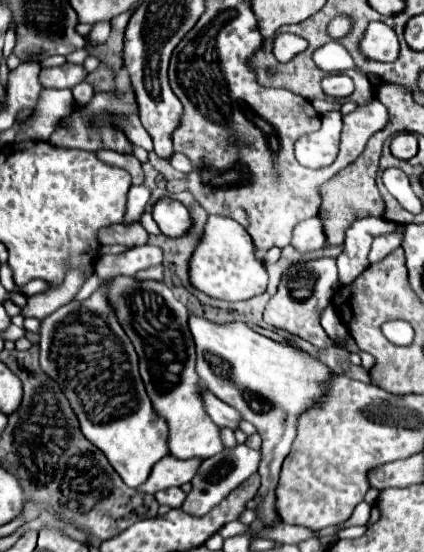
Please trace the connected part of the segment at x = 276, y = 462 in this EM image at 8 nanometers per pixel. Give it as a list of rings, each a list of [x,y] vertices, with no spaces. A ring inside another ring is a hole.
[[[191,314],[189,330],[197,350],[195,370],[205,388],[211,390],[225,404],[239,410],[239,414],[249,420],[263,438],[263,458],[259,464],[261,486],[253,500],[257,502],[257,520],[263,522],[263,528],[273,528],[281,522],[281,516],[277,512],[275,488],[279,480],[281,462],[289,454],[291,442],[295,438],[297,414],[301,414],[301,410],[307,410],[321,398],[331,372],[317,358],[293,346],[273,342],[247,328],[243,322],[233,320],[217,324],[207,320],[205,316]]]

